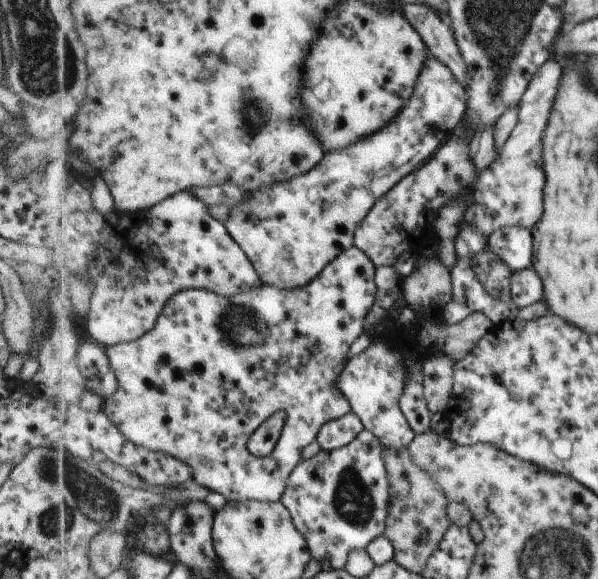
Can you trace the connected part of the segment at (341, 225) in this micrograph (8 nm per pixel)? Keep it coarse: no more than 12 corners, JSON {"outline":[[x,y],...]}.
{"outline":[[431,56],[387,128],[231,209],[262,282],[303,289],[463,122]]}

